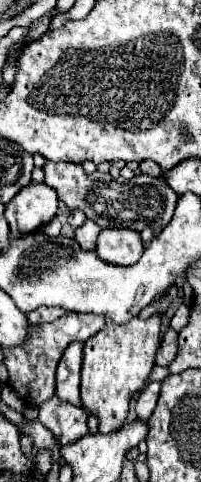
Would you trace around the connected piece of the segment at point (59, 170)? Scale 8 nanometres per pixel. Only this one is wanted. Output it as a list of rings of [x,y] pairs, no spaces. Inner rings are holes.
[[[45,162],[43,166],[45,182],[57,190],[59,200],[65,202],[67,208],[83,210],[89,220],[99,224],[101,228],[131,228],[141,232],[143,228],[153,228],[159,234],[173,218],[173,210],[177,204],[175,192],[167,188],[163,176],[153,178],[147,174],[139,174],[133,180],[111,178],[111,174],[93,172],[85,174],[81,164],[67,164],[67,162]]]

